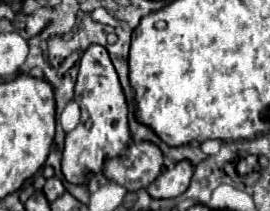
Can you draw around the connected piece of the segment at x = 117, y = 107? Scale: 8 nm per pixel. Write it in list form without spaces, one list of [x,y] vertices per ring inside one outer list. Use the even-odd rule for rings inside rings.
[[[90,45],[84,51],[80,59],[74,101],[80,105],[82,117],[78,127],[66,135],[62,173],[70,183],[84,185],[92,175],[102,171],[102,159],[106,159],[106,155],[120,155],[132,141],[128,127],[128,103],[106,47]]]

